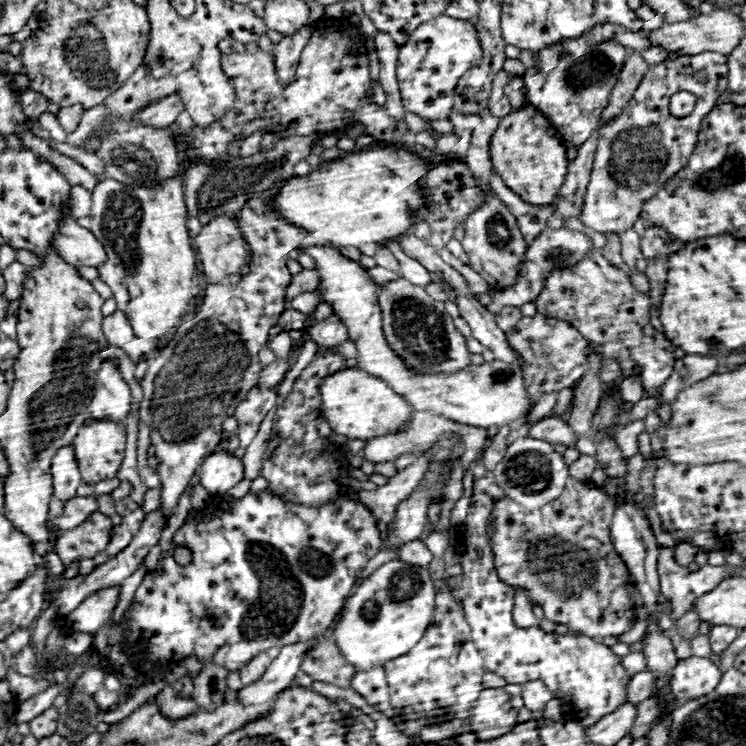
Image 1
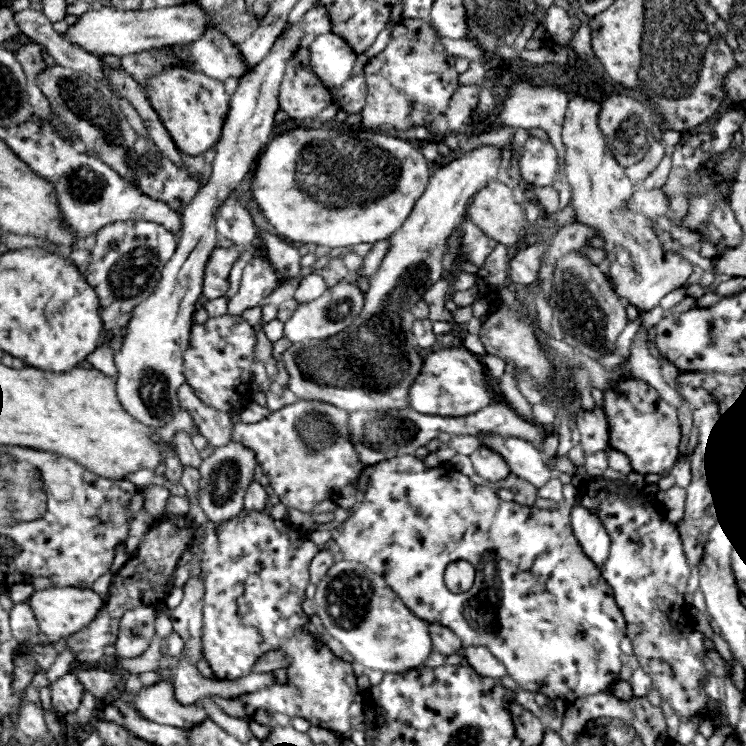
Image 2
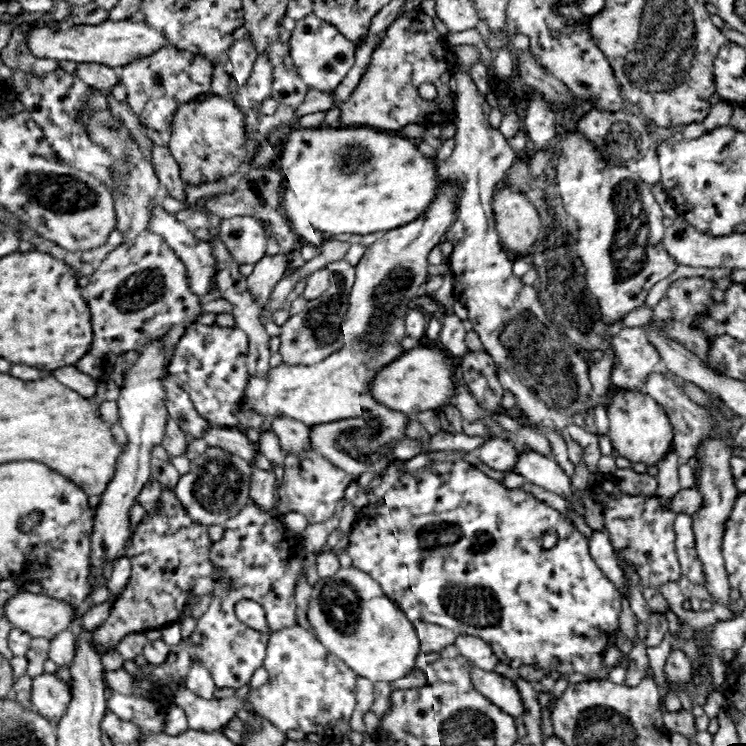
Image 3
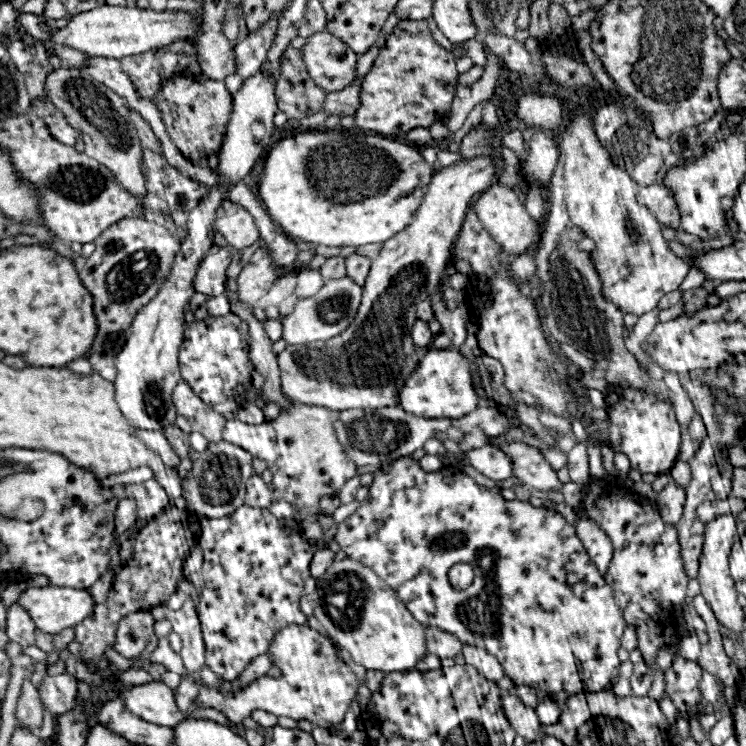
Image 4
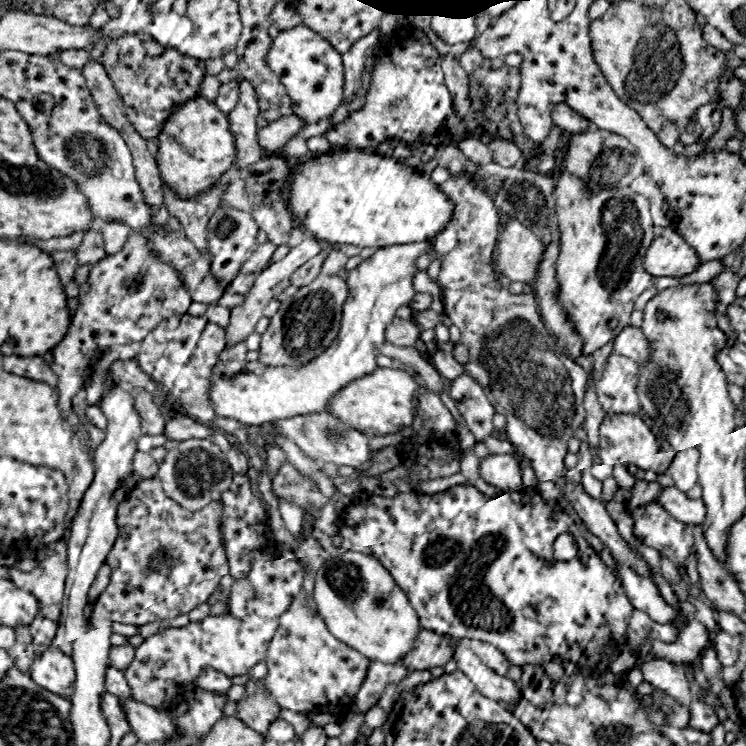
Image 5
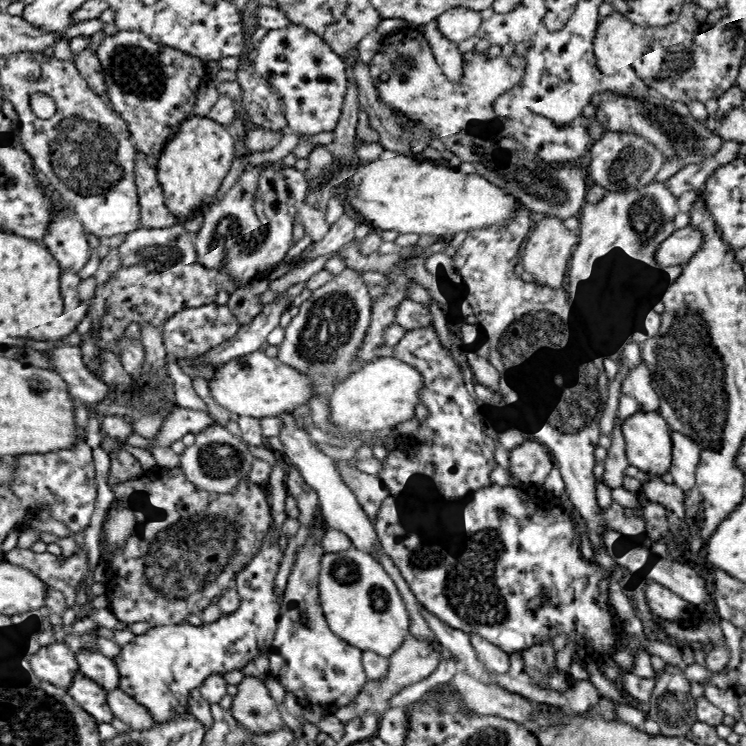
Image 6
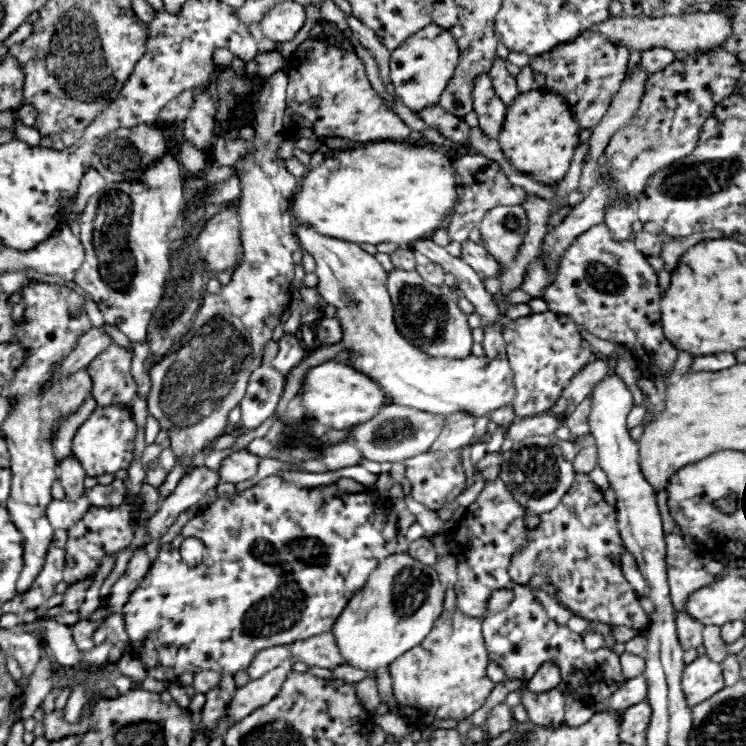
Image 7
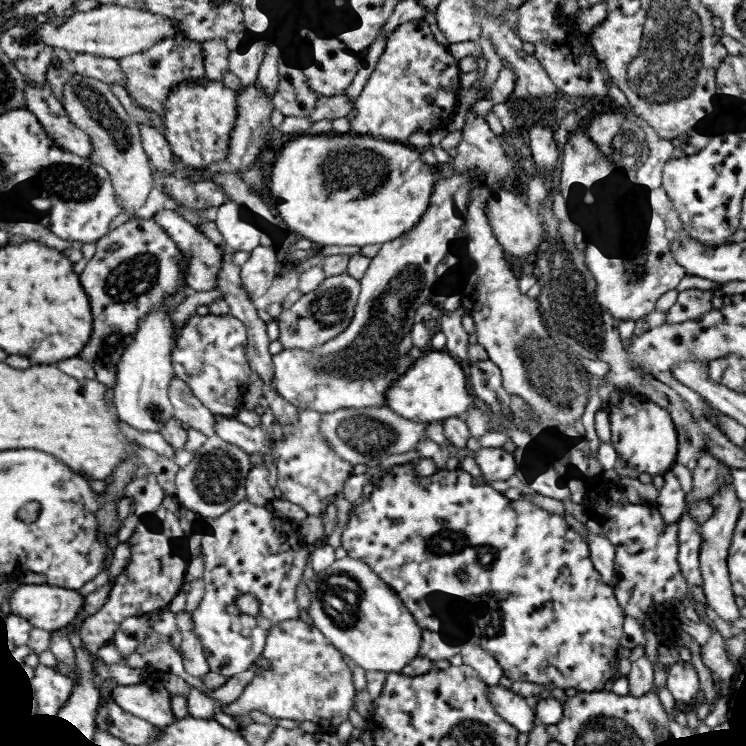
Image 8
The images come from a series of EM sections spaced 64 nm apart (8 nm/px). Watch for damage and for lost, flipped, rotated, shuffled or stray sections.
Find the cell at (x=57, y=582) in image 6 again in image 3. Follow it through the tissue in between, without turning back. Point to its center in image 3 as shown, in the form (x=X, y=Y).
(x=20, y=520)

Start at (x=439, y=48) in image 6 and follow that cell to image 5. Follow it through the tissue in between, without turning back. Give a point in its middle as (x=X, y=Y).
(x=455, y=81)

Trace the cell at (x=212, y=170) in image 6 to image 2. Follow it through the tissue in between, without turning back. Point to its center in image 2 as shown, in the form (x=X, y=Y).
(x=192, y=107)

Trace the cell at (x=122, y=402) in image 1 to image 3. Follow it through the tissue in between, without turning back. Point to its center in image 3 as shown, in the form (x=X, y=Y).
(x=635, y=356)

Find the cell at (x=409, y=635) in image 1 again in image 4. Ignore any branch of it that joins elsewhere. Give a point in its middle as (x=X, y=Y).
(x=357, y=611)

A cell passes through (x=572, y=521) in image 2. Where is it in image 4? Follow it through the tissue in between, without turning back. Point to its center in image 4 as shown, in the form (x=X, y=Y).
(x=599, y=548)

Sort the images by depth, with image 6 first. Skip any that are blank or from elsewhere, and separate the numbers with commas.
6, 1, 5, 7, 3, 8, 4, 2

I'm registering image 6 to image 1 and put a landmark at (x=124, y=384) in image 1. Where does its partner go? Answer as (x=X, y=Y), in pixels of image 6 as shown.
(x=626, y=373)

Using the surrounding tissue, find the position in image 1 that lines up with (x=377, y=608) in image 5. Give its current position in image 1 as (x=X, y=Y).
(x=371, y=617)

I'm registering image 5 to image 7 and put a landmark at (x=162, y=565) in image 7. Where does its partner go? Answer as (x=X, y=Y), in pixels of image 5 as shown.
(x=595, y=561)

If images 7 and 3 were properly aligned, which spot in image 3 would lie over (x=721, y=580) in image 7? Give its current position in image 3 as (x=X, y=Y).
(x=28, y=591)

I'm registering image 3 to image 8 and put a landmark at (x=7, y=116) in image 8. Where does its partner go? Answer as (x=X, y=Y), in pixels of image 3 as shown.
(x=11, y=127)

